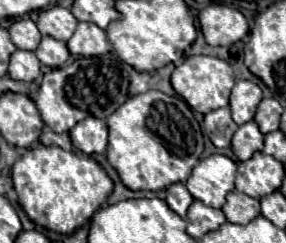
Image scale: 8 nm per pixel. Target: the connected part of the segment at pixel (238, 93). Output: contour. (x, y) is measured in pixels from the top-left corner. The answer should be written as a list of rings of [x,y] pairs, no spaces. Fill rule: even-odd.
[[[238,80],[230,94],[230,110],[236,124],[246,124],[254,118],[256,106],[262,100],[262,90],[250,80]]]

